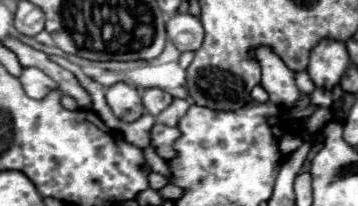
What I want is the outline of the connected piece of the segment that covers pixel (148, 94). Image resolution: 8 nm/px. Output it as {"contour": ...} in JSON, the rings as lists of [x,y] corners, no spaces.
{"contour":[[[149,88],[143,92],[143,106],[151,116],[157,116],[159,112],[163,112],[169,104],[171,104],[171,94],[159,88]]]}

